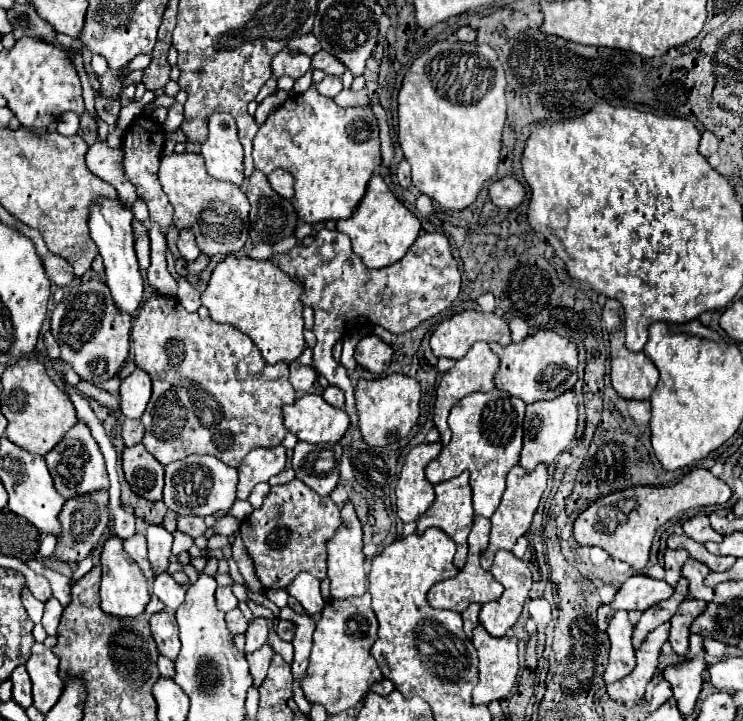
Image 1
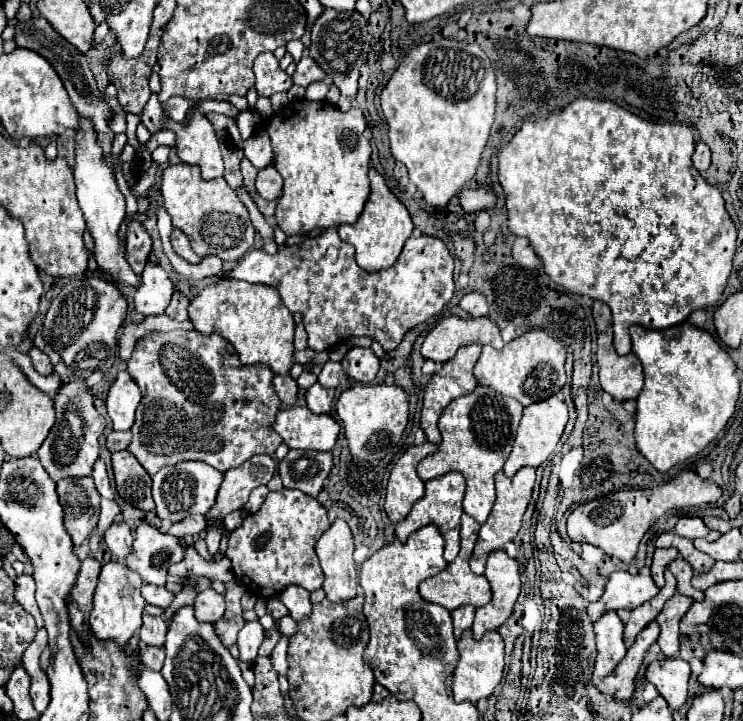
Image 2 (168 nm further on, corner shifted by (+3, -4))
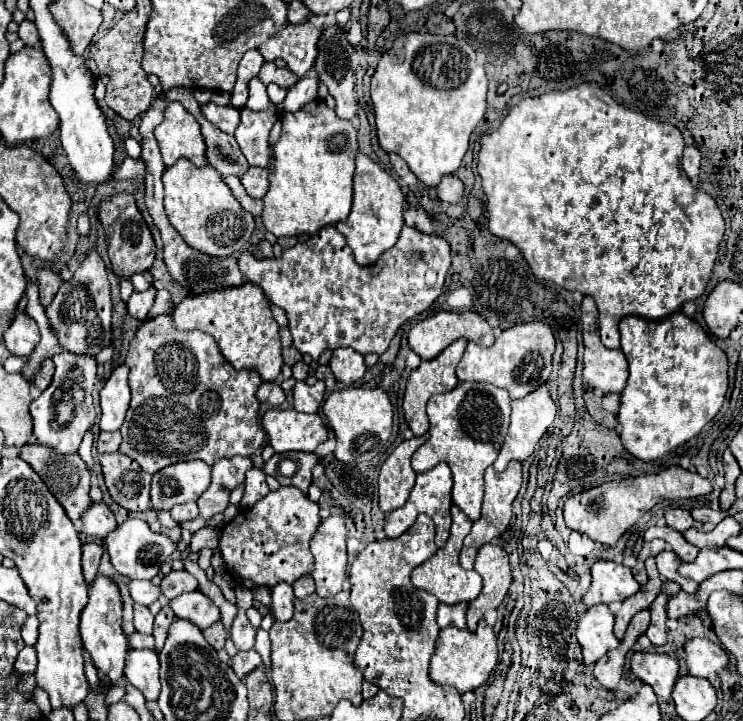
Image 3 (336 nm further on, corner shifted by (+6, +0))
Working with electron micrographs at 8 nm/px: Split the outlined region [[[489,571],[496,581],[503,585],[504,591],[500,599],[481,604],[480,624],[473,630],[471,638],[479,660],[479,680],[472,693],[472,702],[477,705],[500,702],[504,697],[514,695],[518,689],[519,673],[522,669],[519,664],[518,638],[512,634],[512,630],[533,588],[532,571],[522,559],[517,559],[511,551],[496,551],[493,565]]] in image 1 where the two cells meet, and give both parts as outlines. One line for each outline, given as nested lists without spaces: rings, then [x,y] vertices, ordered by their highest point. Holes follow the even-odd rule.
[[[505,550],[496,551],[493,565],[489,571],[496,581],[503,585],[504,591],[500,599],[481,604],[479,620],[489,635],[500,638],[512,633],[514,624],[518,621],[520,613],[522,613],[523,610],[522,608],[525,605],[524,603],[526,599],[528,599],[528,594],[533,588],[533,575],[528,565],[522,559],[517,559],[514,553]]]
[[[478,624],[473,630],[471,638],[474,648],[478,654],[478,678],[477,685],[474,686],[472,702],[477,705],[490,705],[494,701],[500,702],[504,697],[515,693],[519,684],[519,664],[518,638],[512,633],[504,637],[496,638],[489,635],[482,624]]]

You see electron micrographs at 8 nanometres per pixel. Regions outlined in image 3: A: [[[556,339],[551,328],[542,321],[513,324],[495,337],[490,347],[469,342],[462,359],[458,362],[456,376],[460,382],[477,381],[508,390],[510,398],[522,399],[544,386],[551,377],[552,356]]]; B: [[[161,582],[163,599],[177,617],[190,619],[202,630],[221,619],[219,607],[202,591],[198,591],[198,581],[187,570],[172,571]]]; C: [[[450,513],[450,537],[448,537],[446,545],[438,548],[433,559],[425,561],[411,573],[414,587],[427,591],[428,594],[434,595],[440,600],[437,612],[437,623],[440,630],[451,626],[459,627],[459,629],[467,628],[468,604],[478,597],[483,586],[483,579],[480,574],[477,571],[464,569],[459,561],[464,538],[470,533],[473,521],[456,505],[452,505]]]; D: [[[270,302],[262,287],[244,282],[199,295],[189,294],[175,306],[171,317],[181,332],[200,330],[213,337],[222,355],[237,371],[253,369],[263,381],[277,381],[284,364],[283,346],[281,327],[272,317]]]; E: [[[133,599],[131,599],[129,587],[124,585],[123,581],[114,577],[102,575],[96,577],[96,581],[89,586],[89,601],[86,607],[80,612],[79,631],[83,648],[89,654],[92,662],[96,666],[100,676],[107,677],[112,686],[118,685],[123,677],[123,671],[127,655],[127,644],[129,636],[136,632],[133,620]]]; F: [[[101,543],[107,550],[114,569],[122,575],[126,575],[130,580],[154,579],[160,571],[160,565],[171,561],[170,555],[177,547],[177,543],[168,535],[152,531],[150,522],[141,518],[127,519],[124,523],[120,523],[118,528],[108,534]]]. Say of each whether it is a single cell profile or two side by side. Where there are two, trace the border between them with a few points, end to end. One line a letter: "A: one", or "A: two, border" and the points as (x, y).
A: one
B: two, border (197, 590), (185, 592), (167, 601)
C: two, border (440, 603), (453, 604), (462, 601), (468, 603)
D: one
E: two, border (114, 579), (120, 588), (122, 596), (121, 626), (123, 635), (127, 639)
F: one

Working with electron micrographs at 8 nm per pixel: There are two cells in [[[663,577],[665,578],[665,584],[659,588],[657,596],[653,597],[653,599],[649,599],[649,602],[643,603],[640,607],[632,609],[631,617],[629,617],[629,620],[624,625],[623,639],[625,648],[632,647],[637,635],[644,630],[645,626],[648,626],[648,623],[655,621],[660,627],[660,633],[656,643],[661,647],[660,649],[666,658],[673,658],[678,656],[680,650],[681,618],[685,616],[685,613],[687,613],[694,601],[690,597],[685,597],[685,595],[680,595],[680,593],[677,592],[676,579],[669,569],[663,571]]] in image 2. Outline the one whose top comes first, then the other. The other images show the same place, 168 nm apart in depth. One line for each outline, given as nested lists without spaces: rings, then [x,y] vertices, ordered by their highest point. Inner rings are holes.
[[[669,569],[663,571],[665,584],[659,588],[659,593],[649,602],[643,603],[640,607],[636,607],[631,611],[631,617],[624,625],[624,644],[625,648],[632,647],[635,638],[644,630],[648,623],[651,623],[657,618],[665,603],[677,592],[677,583],[675,577]]]
[[[676,592],[668,599],[654,620],[660,627],[656,643],[661,647],[660,649],[666,658],[673,658],[679,654],[680,621],[692,603],[694,603],[693,599]]]

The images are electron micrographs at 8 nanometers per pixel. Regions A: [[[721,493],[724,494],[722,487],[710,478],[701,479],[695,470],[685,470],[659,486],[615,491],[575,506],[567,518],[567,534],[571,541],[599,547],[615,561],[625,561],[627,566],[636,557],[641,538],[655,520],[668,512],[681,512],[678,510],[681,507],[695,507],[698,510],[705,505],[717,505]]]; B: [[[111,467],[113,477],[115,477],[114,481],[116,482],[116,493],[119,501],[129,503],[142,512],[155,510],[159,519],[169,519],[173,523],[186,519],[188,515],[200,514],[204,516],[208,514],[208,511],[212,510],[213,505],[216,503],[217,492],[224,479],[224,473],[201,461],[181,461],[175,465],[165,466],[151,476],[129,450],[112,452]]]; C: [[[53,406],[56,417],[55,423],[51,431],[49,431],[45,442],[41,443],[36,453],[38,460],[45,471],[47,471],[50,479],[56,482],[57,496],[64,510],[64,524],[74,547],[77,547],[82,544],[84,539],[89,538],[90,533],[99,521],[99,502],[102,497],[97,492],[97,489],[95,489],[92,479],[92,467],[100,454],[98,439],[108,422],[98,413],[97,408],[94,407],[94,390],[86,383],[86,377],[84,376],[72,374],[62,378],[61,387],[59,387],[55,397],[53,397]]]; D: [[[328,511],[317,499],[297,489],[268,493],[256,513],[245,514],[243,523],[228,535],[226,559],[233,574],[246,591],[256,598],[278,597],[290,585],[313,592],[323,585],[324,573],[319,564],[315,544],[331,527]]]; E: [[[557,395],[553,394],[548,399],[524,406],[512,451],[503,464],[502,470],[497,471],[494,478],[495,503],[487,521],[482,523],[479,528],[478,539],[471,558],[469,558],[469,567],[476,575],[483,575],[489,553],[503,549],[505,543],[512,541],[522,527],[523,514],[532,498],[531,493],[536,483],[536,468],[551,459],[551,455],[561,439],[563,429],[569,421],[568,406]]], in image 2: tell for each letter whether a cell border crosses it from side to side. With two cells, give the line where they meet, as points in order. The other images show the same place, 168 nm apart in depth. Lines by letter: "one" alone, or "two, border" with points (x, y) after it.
A: one
B: two, border (152, 476), (151, 496), (155, 506), (154, 509)
C: two, border (91, 476), (68, 476), (56, 482)
D: one
E: two, border (535, 468), (530, 465), (523, 466), (510, 477), (506, 476), (502, 470)

